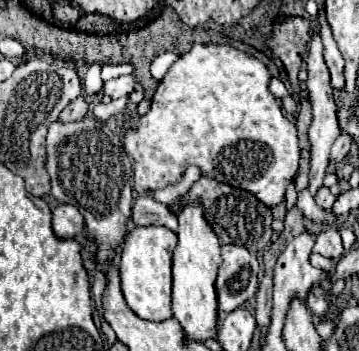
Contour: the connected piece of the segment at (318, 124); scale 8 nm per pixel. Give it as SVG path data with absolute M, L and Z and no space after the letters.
M314 31L312 35L312 41L308 45L308 57L306 57L306 65L308 65L308 81L306 81L306 91L308 91L308 99L312 103L312 113L314 113L314 121L310 125L310 143L312 143L312 161L310 161L310 187L308 191L312 191L312 195L316 195L318 187L322 185L324 181L324 175L326 175L326 169L330 165L330 147L332 143L336 141L336 135L340 135L340 125L338 125L338 109L336 109L336 103L334 103L334 89L330 85L330 71L324 63L324 57L322 57L322 51L324 51L324 45L322 45L322 39L320 39L320 31Z

